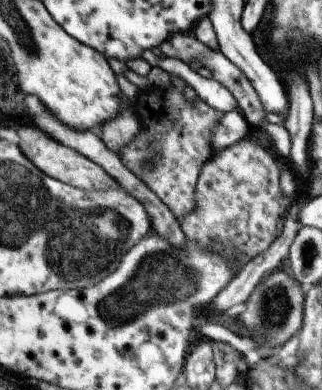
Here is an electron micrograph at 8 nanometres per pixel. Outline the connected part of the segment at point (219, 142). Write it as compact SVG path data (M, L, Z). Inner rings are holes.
M230 111L223 113L210 137L213 154L245 138L249 130L250 125L240 112Z

